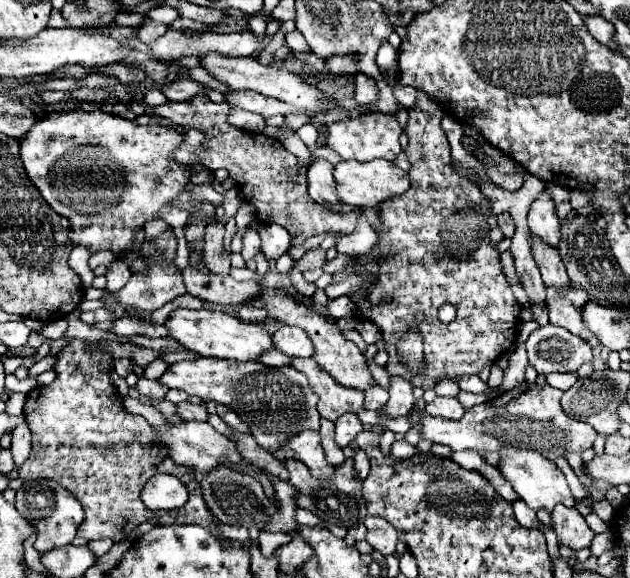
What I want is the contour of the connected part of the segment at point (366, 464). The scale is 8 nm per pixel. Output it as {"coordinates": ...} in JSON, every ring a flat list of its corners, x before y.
{"coordinates":[[355,441,350,444,350,447,355,451,356,455,354,457,354,467,356,467,356,473,360,479,365,479,370,471,370,460,368,455,362,451]]}

